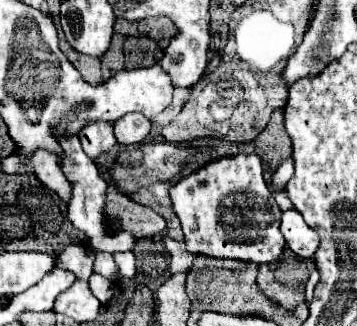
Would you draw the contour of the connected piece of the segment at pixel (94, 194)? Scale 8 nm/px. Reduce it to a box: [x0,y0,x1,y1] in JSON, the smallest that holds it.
[57,132,137,252]

